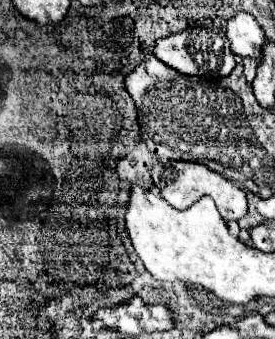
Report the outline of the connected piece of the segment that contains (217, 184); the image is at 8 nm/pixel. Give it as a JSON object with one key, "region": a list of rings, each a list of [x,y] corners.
{"region":[[[173,161],[173,163],[155,163],[151,169],[151,179],[155,183],[155,187],[161,191],[161,197],[173,205],[175,209],[187,209],[191,207],[191,203],[195,203],[195,199],[209,195],[215,203],[217,209],[221,213],[221,217],[239,221],[245,213],[247,213],[247,199],[245,199],[245,191],[239,189],[237,185],[233,185],[229,179],[225,179],[223,175],[211,171],[207,165],[203,163],[193,163],[193,161]]]}

